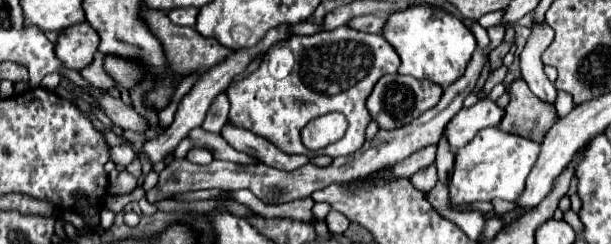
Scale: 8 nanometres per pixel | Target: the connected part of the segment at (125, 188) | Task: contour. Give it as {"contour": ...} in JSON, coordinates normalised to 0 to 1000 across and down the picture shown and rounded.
{"contour":[[[198,697],[195,721],[191,721],[191,738],[182,746],[178,787],[182,795],[211,795],[221,762],[224,762],[224,730],[218,730],[208,697]]]}

